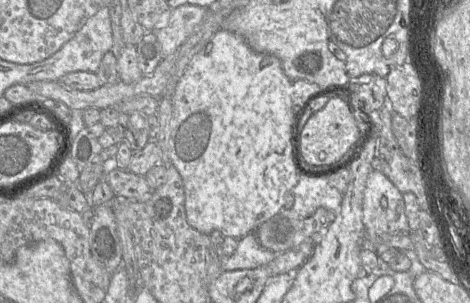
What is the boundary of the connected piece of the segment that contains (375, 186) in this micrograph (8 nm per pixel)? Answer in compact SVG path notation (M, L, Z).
M373 170L367 178L362 221L366 231L409 231L403 194L382 172Z

